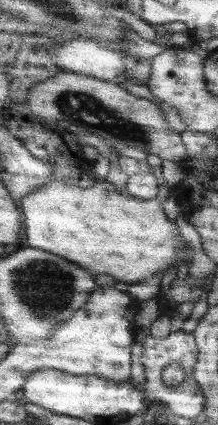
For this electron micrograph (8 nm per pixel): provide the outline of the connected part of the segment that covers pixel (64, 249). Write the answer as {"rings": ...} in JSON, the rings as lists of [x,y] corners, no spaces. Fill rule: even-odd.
{"rings":[[[54,179],[48,185],[40,187],[38,191],[22,199],[24,227],[26,227],[26,237],[28,237],[26,245],[30,245],[32,249],[48,251],[52,255],[74,261],[76,265],[82,265],[94,275],[114,275],[122,283],[136,285],[144,279],[150,279],[158,271],[164,273],[170,265],[176,265],[176,267],[182,265],[182,261],[186,259],[184,239],[180,237],[180,229],[164,213],[164,201],[168,201],[172,193],[174,189],[162,183],[160,195],[156,199],[142,201],[128,195],[126,191],[118,191],[114,185],[110,185],[104,179],[98,179],[96,185],[88,189]]]}

